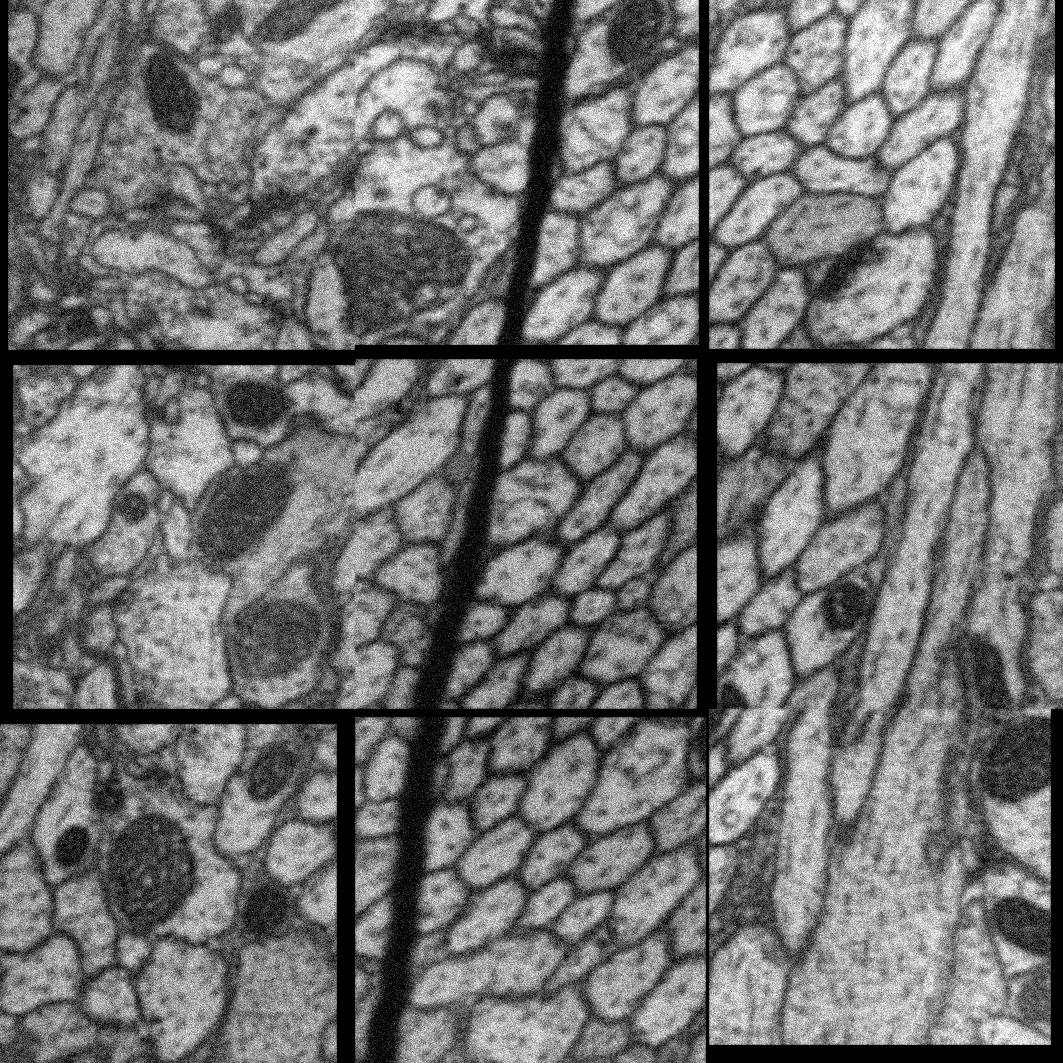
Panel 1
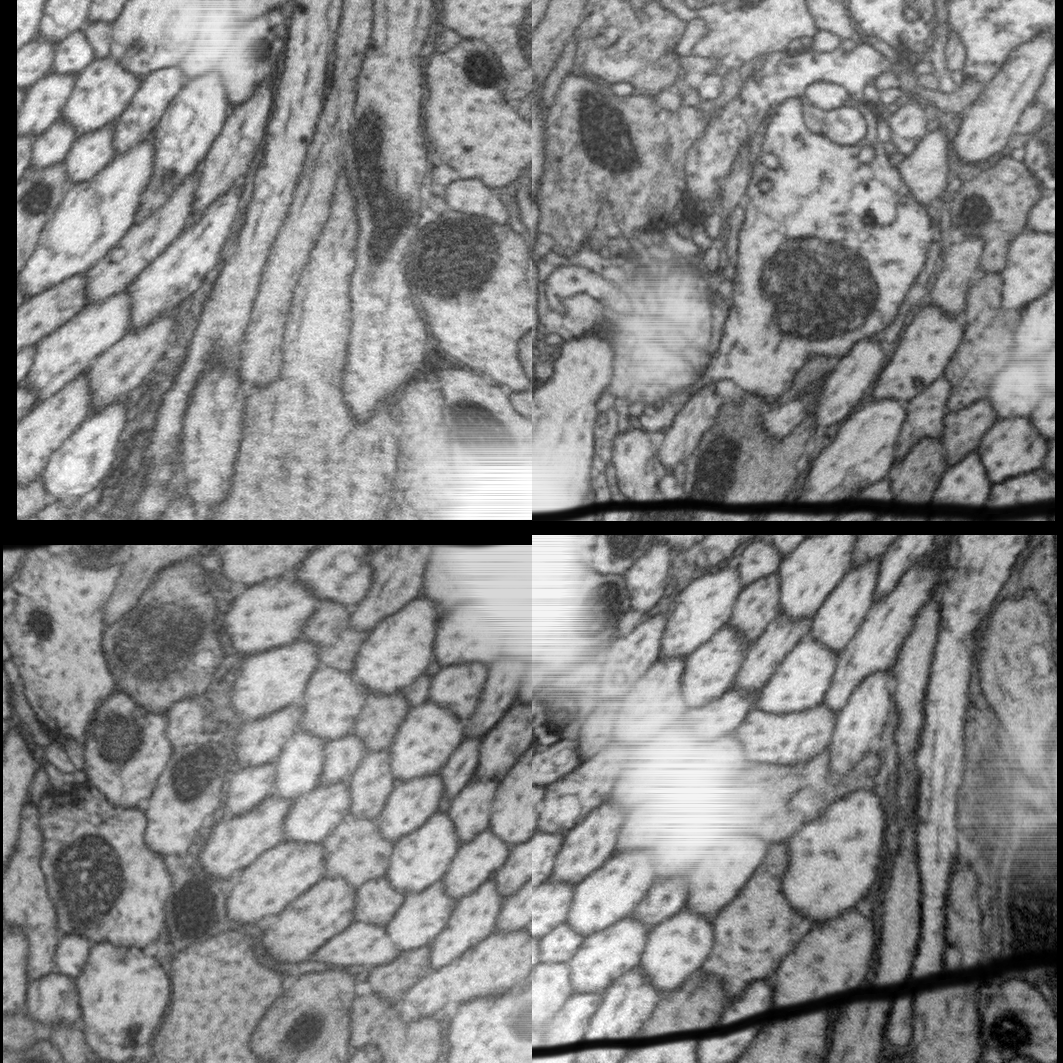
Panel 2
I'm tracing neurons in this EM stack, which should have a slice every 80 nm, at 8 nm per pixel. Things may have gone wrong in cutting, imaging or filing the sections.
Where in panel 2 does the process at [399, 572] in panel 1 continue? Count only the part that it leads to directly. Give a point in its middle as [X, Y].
[339, 572]

